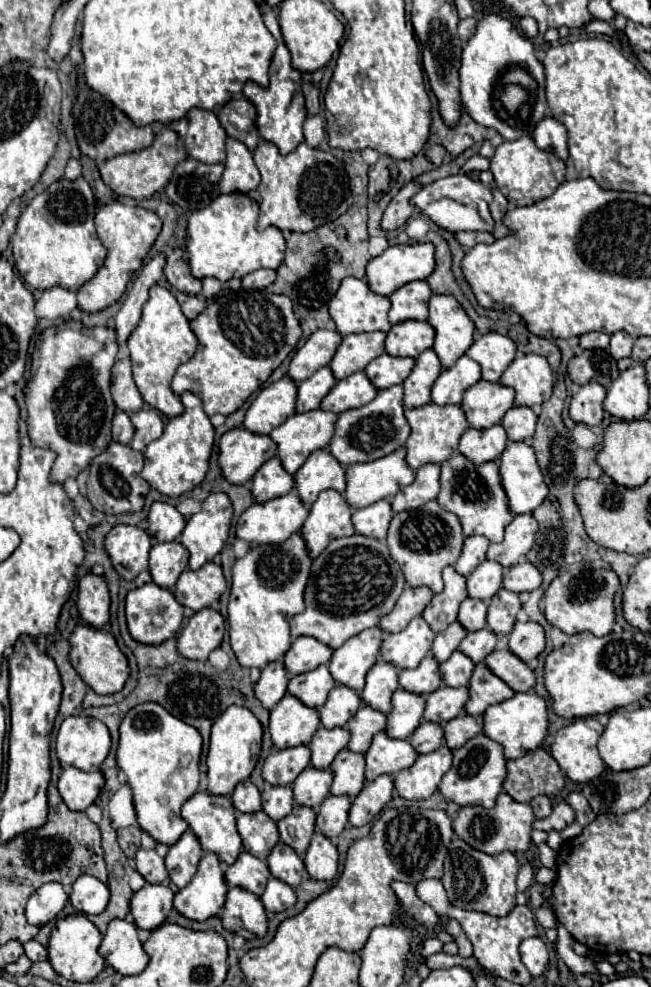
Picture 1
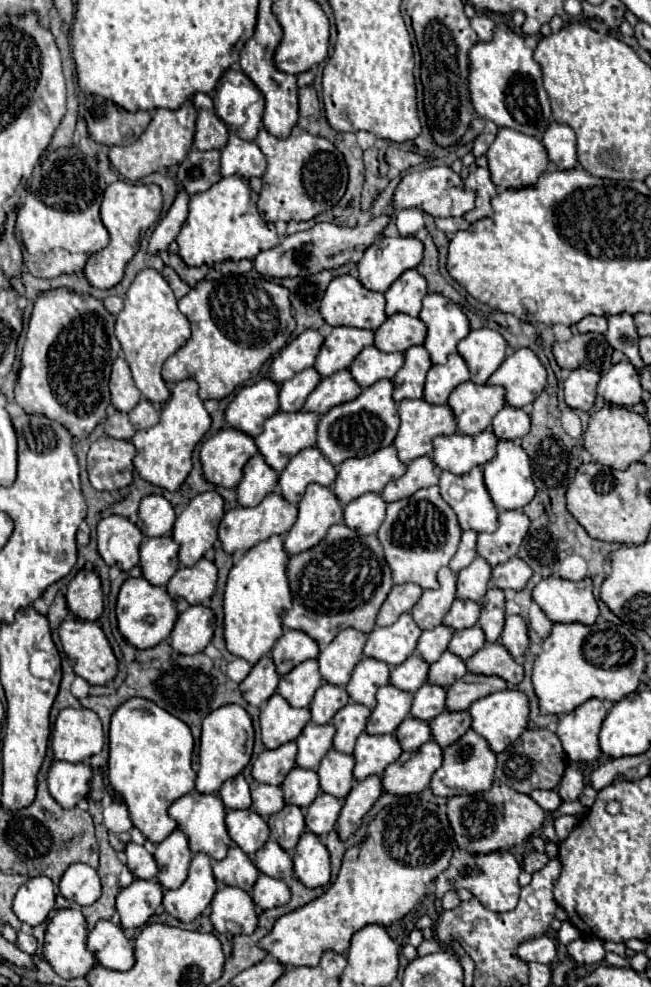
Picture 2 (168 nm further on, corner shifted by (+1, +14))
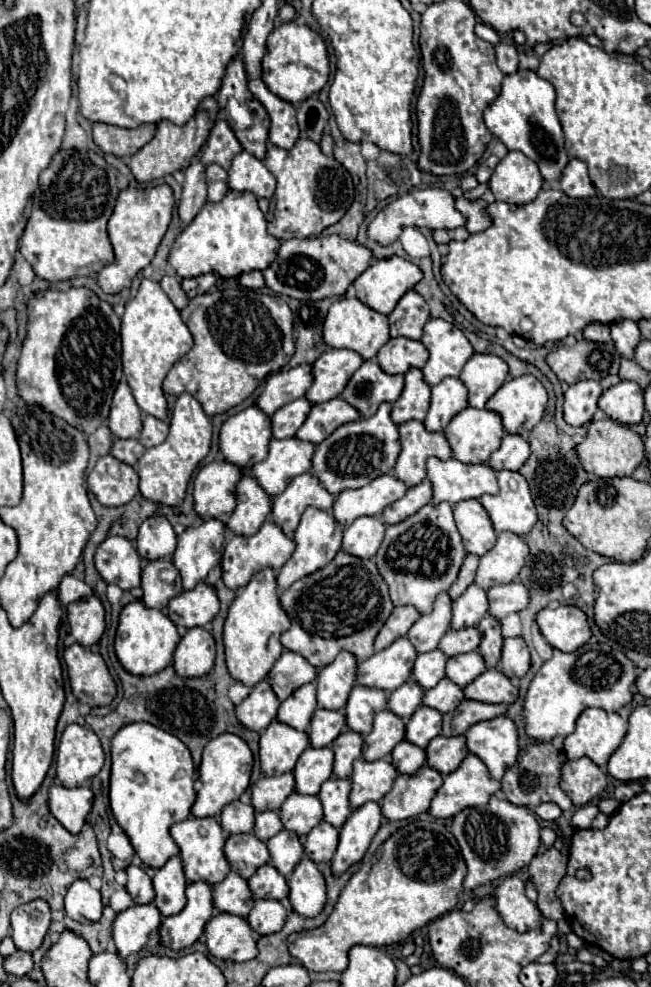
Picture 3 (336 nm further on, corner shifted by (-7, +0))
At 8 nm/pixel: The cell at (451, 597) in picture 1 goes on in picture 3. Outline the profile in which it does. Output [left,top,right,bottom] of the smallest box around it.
[406,592,452,652]

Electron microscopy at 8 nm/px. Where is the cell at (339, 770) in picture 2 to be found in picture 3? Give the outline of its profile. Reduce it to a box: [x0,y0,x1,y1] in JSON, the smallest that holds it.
[318,778,350,828]

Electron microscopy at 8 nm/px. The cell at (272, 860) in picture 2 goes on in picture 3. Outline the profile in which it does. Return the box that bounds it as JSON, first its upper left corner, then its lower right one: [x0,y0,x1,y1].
[248,866,288,900]

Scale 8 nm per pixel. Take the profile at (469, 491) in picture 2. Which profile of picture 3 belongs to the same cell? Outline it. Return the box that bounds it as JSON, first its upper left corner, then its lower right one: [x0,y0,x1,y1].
[454,500,496,556]

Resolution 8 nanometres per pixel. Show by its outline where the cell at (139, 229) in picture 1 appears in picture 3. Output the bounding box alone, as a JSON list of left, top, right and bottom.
[98,184,174,294]

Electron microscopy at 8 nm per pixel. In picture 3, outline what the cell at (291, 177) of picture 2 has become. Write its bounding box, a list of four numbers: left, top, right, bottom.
[264,138,354,240]

